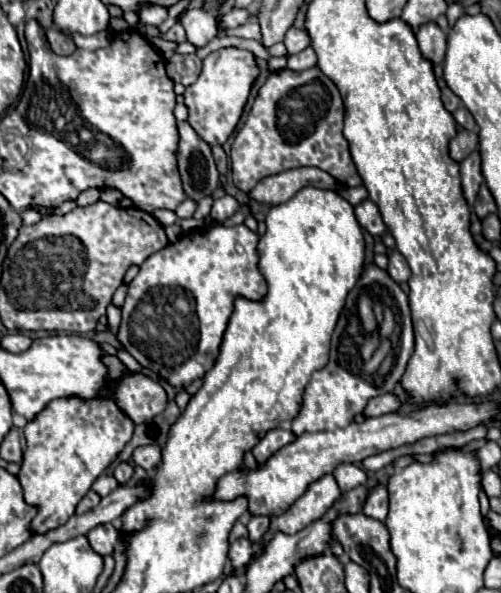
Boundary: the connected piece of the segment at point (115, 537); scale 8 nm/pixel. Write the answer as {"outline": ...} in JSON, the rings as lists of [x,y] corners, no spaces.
{"outline":[[[99,524],[93,530],[89,530],[87,540],[97,554],[107,556],[113,554],[115,544],[119,542],[119,530],[113,524]]]}

